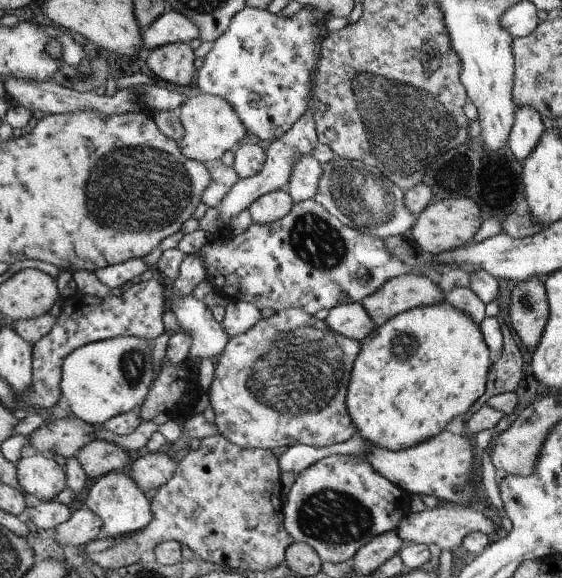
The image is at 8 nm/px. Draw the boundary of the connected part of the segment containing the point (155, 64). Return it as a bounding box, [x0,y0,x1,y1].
[144,43,195,86]

